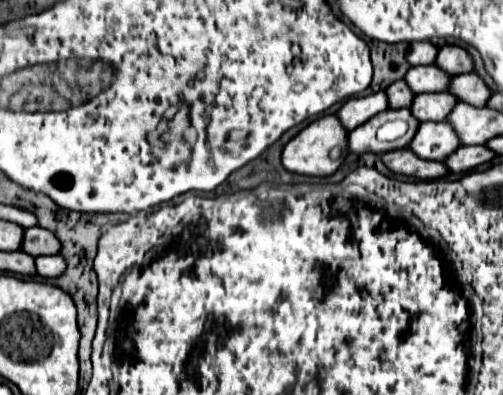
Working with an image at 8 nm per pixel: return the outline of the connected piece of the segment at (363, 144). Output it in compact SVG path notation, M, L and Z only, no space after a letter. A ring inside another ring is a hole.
M388 108L388 110L380 112L380 114L376 114L376 116L372 116L368 122L364 122L362 126L358 126L356 130L350 132L350 152L374 152L374 154L382 152L384 154L384 152L390 152L390 150L404 148L404 146L408 146L412 142L414 134L418 130L418 124L420 124L420 120L416 120L408 108L398 108L398 110ZM396 118L402 118L402 120L408 122L408 126L410 126L408 132L402 138L394 140L394 142L380 142L376 138L376 130L384 122L396 120Z

